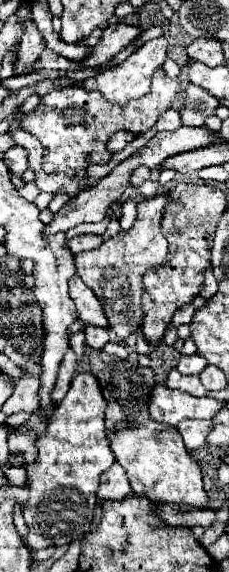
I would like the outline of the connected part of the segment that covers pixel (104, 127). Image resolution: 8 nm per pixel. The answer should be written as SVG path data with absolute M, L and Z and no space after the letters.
M163 67L153 73L151 91L127 103L125 107L117 107L107 103L97 91L85 91L77 85L67 85L53 89L51 93L41 97L41 103L35 111L27 113L23 121L23 129L33 133L43 149L43 171L47 173L61 173L61 171L79 171L85 169L87 163L109 163L113 153L107 149L107 141L117 131L133 131L133 133L147 133L163 111L171 109L171 103L177 99L181 91L179 77L167 77Z

